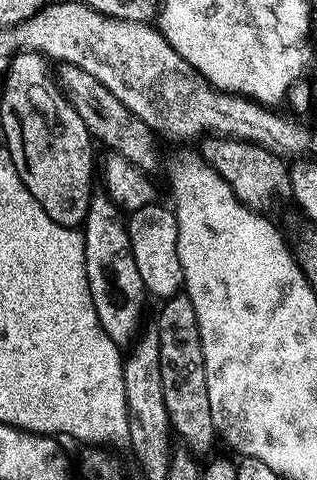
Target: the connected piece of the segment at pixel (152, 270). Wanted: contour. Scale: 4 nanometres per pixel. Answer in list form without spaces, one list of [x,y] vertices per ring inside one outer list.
[[[151,203],[147,207],[134,209],[127,219],[129,241],[140,278],[143,279],[145,290],[150,296],[168,299],[176,296],[184,286],[182,264],[178,255],[178,221],[176,212],[160,203]]]

